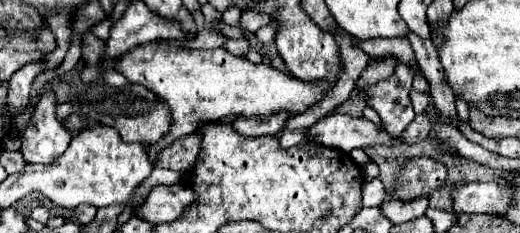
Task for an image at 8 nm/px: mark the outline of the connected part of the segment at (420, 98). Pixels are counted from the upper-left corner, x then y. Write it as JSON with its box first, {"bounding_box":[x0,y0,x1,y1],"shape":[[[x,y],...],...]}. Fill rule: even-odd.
{"bounding_box":[410,90,430,114],"shape":[[[412,90],[412,94],[410,94],[410,102],[412,102],[414,112],[416,112],[416,114],[422,114],[424,108],[430,104],[430,96],[424,94],[424,92],[416,92],[416,90]]]}

